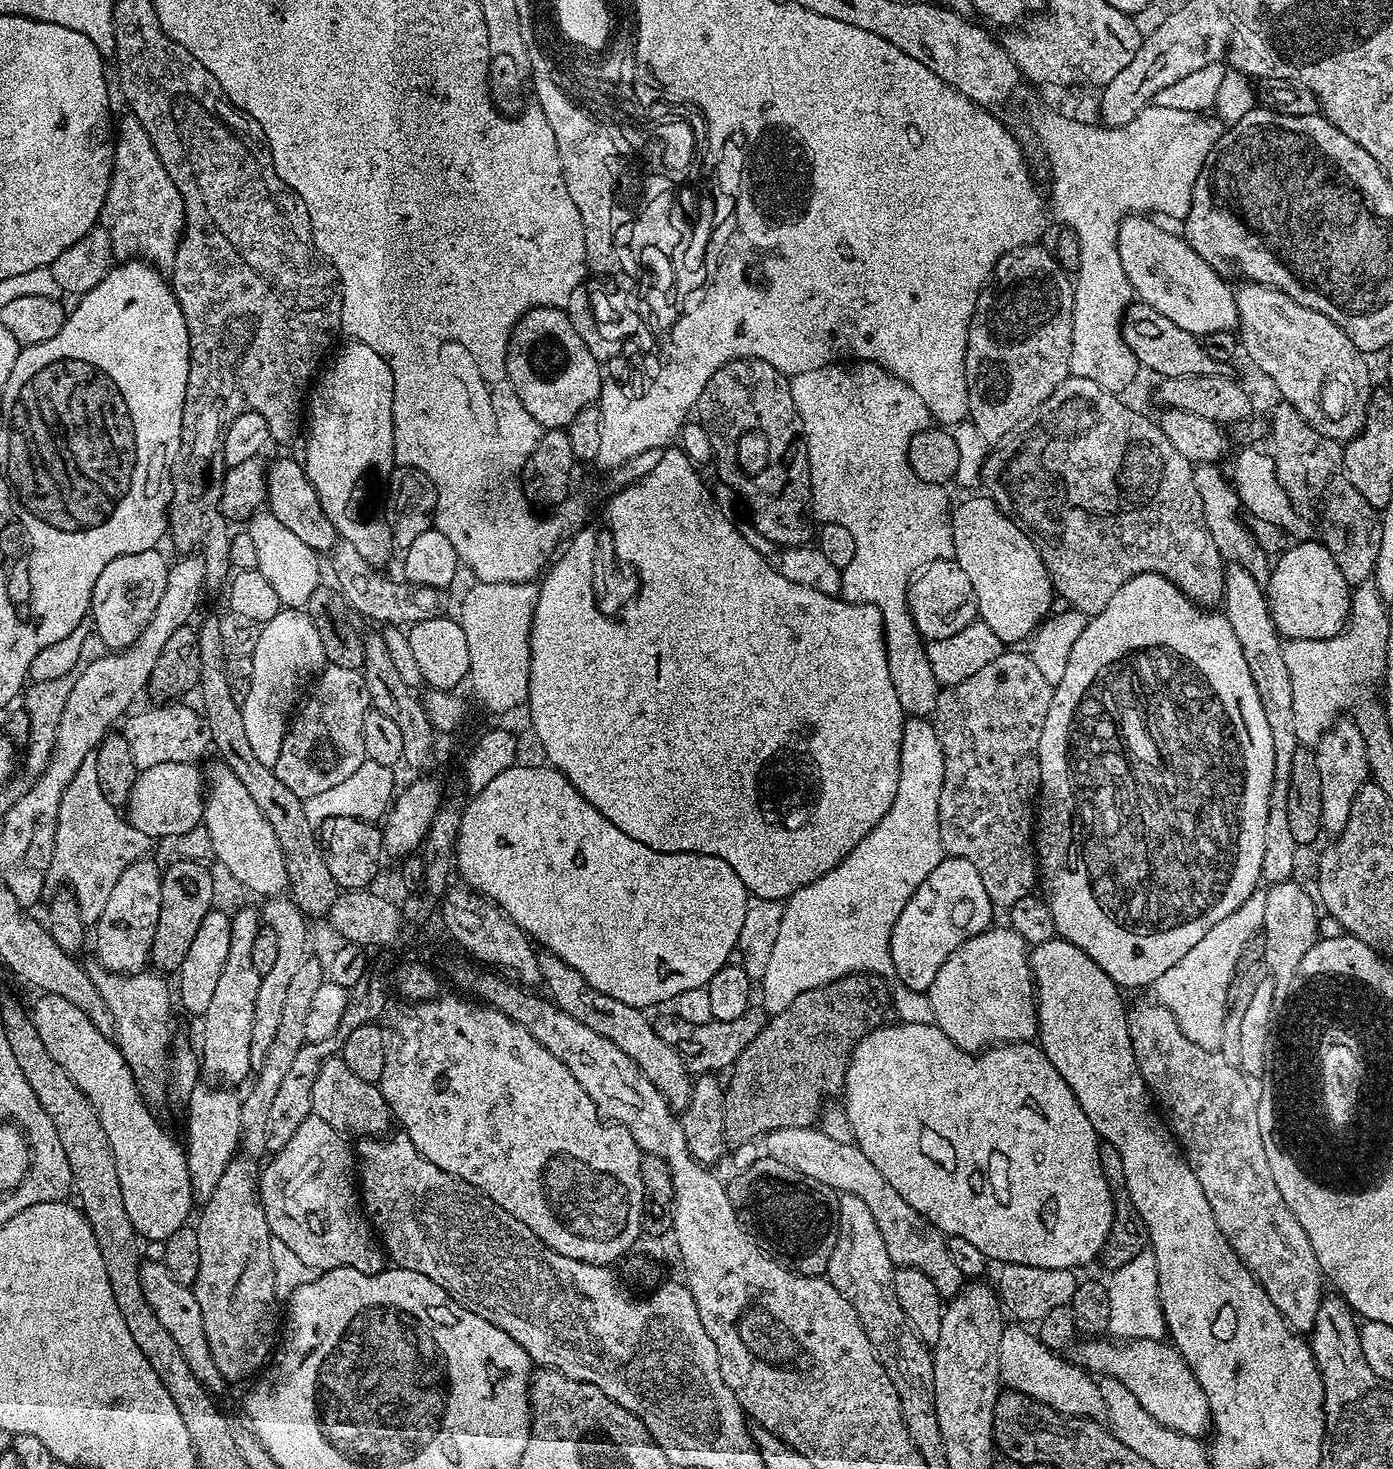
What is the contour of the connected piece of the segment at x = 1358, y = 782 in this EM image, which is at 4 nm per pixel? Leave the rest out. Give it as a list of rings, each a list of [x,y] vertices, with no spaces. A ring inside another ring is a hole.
[[[1351,718],[1337,719],[1336,723],[1321,736],[1314,746],[1318,775],[1322,777],[1322,818],[1320,823],[1329,837],[1335,838],[1346,826],[1346,818],[1350,818],[1350,806],[1362,790],[1364,784],[1369,783],[1370,769],[1368,766],[1368,747],[1356,721]]]

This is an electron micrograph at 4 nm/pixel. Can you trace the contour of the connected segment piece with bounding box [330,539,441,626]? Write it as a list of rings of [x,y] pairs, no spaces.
[[[337,539],[330,553],[335,587],[340,589],[349,609],[368,620],[377,620],[380,626],[411,626],[441,611],[439,591],[436,588],[417,588],[416,585],[380,576],[377,565],[366,562],[350,542]]]

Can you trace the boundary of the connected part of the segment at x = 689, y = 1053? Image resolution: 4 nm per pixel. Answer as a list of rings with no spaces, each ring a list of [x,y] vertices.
[[[753,1006],[742,1014],[742,1018],[734,1018],[730,1022],[712,1019],[710,1022],[691,1024],[676,1020],[672,1024],[660,1024],[658,1031],[673,1048],[679,1052],[682,1062],[687,1066],[693,1077],[707,1076],[709,1074],[720,1074],[731,1069],[737,1058],[758,1038],[766,1023],[766,1013],[763,1007]]]

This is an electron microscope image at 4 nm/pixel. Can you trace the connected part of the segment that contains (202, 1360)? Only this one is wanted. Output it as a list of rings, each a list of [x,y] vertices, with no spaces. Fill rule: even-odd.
[[[145,1259],[138,1278],[142,1281],[142,1294],[146,1294],[146,1302],[150,1302],[158,1322],[162,1322],[163,1328],[182,1349],[186,1363],[190,1365],[190,1370],[194,1370],[194,1378],[198,1378],[198,1382],[212,1394],[226,1388],[226,1381],[222,1374],[218,1374],[218,1366],[214,1366],[214,1356],[210,1354],[210,1346],[206,1342],[206,1330],[202,1330],[202,1310],[198,1310],[198,1298],[194,1298],[191,1287],[174,1282],[170,1270],[166,1270],[159,1260]]]

